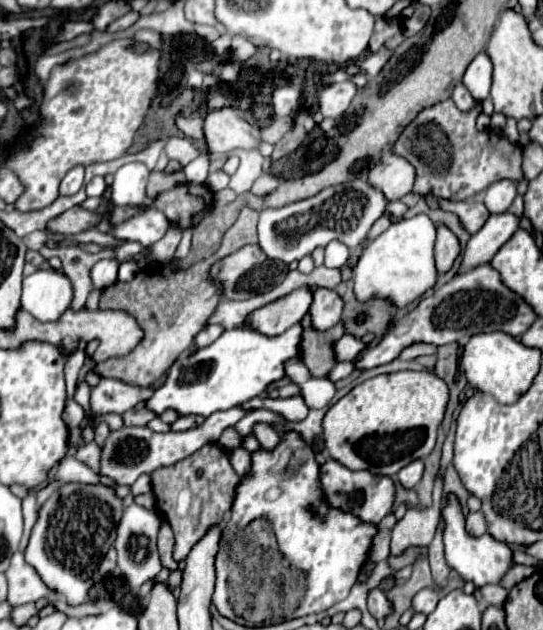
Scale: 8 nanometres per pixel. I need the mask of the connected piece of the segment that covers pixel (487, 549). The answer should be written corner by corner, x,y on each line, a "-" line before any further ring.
454,494
446,496
446,504
440,510
442,514
442,542
444,542
444,558
448,568
456,570
458,576
464,582
474,582
474,586
486,586
486,584
498,584
500,578
508,572
510,566
514,566
512,562
512,550
504,544
494,540
490,534
484,536
470,536
464,528
464,514
462,514
462,506
460,500

